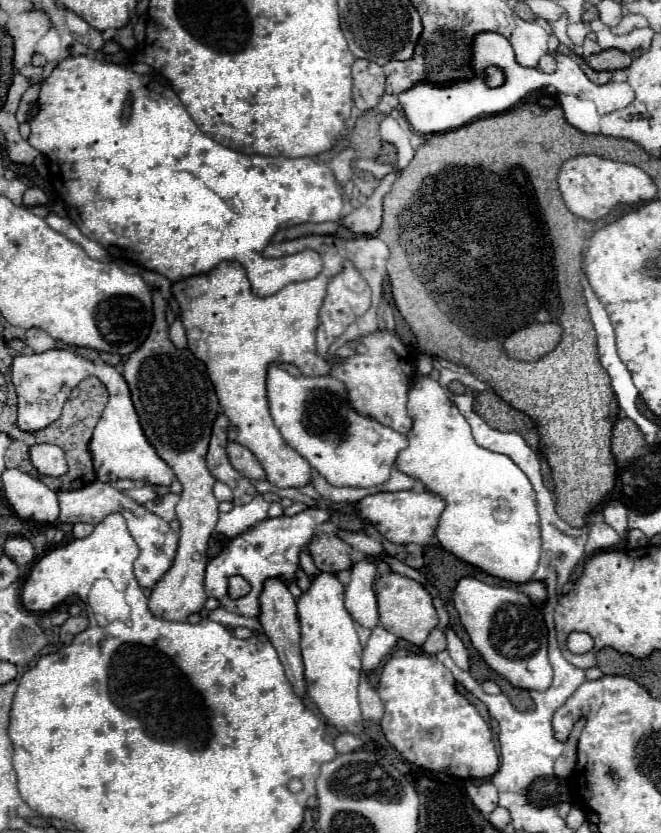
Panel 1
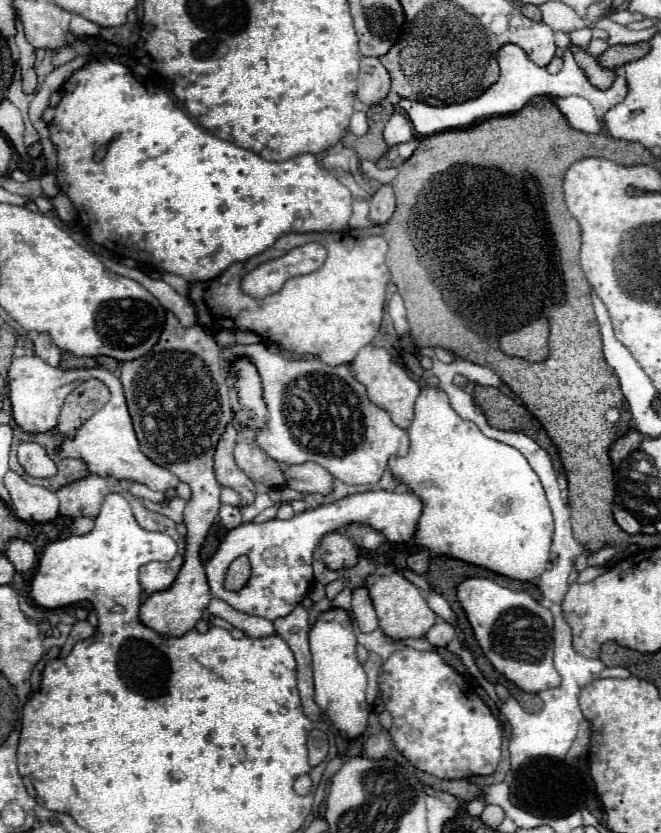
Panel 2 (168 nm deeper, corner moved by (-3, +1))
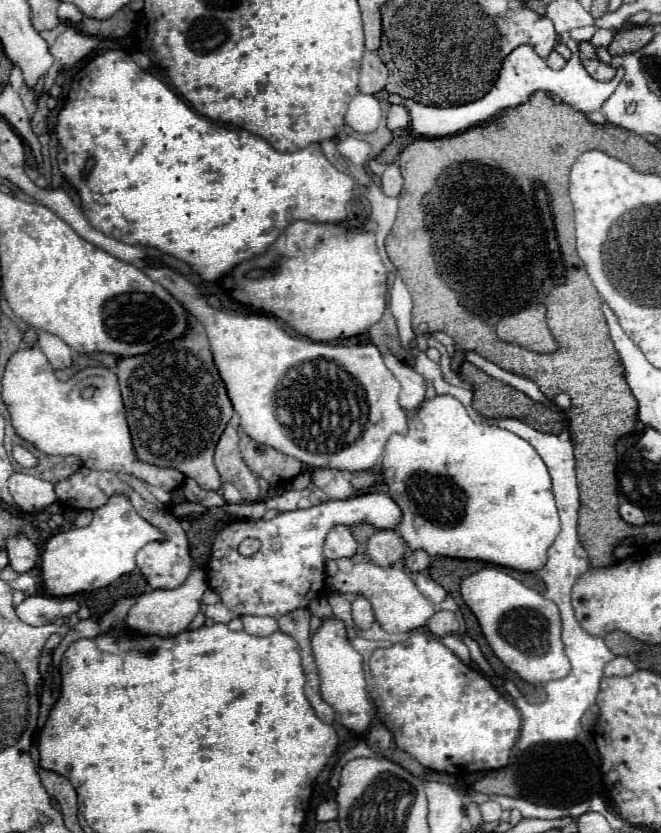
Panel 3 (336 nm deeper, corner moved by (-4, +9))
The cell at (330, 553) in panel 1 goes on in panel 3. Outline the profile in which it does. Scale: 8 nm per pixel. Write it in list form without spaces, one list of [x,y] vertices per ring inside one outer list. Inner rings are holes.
[[[336,525],[326,537],[324,555],[326,559],[340,559],[340,557],[354,557],[358,543],[346,525]]]

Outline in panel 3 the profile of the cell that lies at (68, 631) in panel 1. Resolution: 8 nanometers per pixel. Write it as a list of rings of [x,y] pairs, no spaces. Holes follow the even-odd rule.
[[[92,619],[80,621],[74,629],[70,629],[70,631],[66,633],[66,637],[60,641],[58,649],[54,651],[54,665],[56,665],[56,667],[60,667],[62,655],[64,655],[64,651],[68,649],[68,645],[70,645],[70,643],[74,643],[74,641],[78,641],[78,639],[84,639],[84,637],[92,639],[92,637],[96,637],[96,635],[100,635],[100,627],[98,627],[98,623],[96,623],[96,621],[92,621]]]

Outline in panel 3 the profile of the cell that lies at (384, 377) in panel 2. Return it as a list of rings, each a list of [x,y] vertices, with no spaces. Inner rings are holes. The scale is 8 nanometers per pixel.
[[[384,355],[384,363],[388,365],[392,375],[402,385],[402,391],[400,391],[400,405],[402,405],[402,409],[416,409],[424,401],[424,391],[426,391],[424,377],[418,371],[414,371],[412,367],[404,365],[394,355]]]

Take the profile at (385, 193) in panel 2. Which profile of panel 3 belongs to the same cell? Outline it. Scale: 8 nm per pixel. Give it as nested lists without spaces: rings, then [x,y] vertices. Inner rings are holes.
[[[388,165],[384,175],[382,175],[382,191],[390,197],[398,197],[402,189],[402,173],[398,169],[398,165]]]

